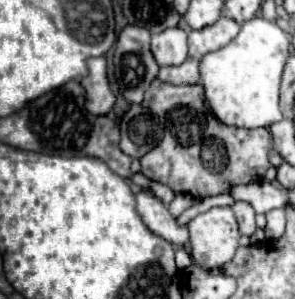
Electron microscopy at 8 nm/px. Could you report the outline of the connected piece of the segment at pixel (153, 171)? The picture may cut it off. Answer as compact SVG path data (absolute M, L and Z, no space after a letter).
M154 79L146 91L144 103L164 119L162 143L140 159L146 177L168 185L174 193L188 193L196 199L226 193L236 183L262 181L270 167L270 131L228 127L218 121L206 105L202 85L172 85Z

